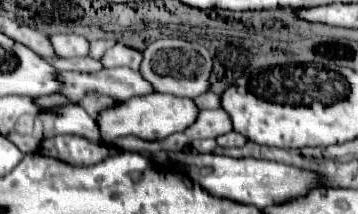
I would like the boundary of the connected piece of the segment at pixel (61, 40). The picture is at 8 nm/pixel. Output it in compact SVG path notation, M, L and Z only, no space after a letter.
M58 34L58 36L50 36L50 42L56 50L58 56L62 58L72 58L72 56L88 56L90 48L88 48L88 40L76 34Z

